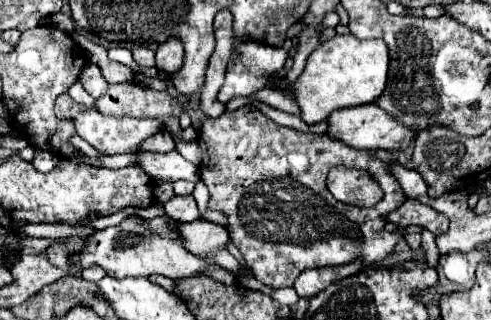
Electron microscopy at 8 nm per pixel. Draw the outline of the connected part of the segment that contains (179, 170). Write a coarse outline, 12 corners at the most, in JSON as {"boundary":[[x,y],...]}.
{"boundary":[[174,148],[140,152],[138,166],[166,182],[200,180],[198,168]]}

